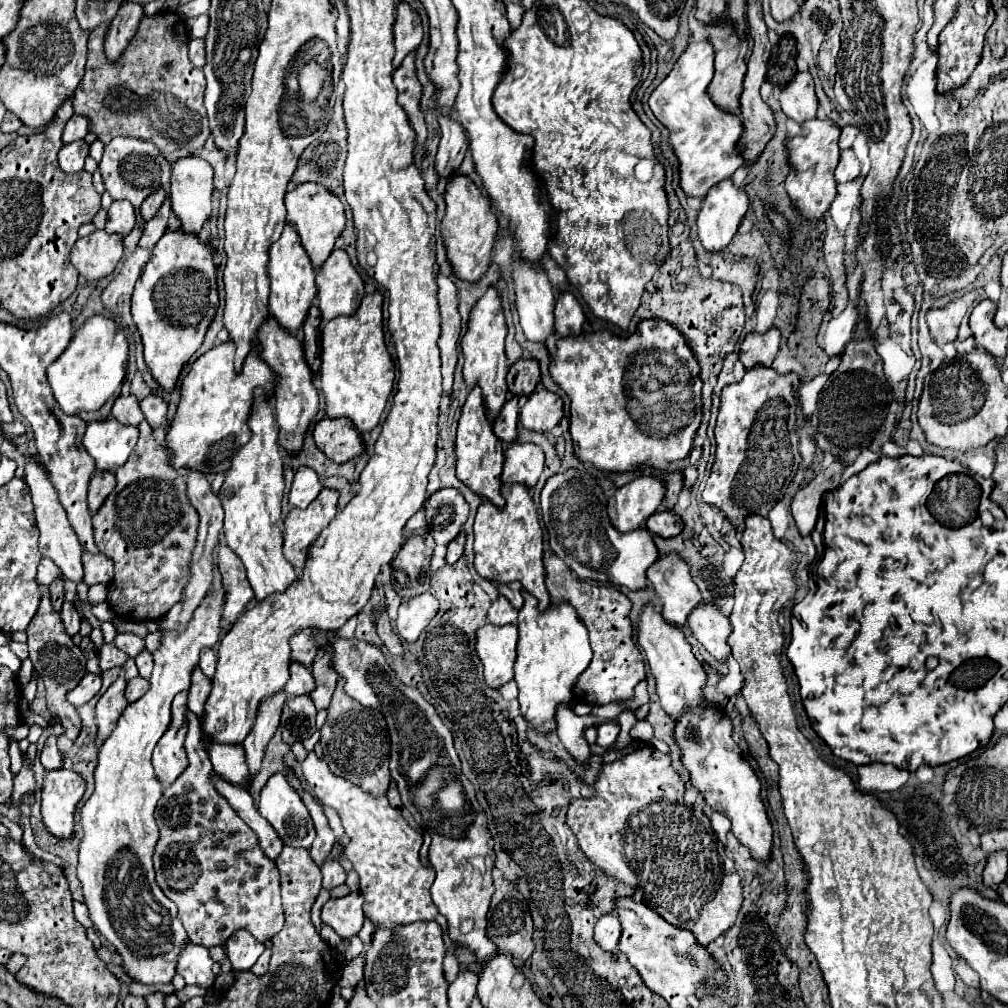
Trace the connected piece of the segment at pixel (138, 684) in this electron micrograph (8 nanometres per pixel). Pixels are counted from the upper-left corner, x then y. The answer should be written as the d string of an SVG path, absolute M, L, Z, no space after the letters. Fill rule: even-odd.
M137 676L137 678L129 680L129 682L127 682L127 690L125 690L127 702L135 702L135 700L139 700L147 690L149 690L149 682L147 682L145 678Z

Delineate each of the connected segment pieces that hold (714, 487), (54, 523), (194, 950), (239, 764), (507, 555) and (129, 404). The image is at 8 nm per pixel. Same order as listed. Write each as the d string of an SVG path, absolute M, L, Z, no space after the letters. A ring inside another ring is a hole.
M777 328L765 334L747 334L739 350L739 360L747 372L741 382L723 388L721 394L721 408L715 424L717 452L703 490L703 502L719 508L737 532L745 528L747 516L767 516L771 512L783 498L785 484L801 466L799 426L803 424L803 414L795 398L799 376L781 376L773 368L763 368L773 364L779 340L781 334Z
M27 458L27 466L25 466L25 482L29 484L29 490L31 490L31 500L33 500L33 506L35 506L35 516L37 516L37 528L41 532L39 536L39 550L41 550L41 556L43 558L49 558L53 560L63 576L75 584L83 582L83 564L81 564L81 554L83 554L83 546L79 544L77 536L75 536L75 530L71 528L69 520L67 520L67 514L65 514L65 508L61 506L59 498L57 498L57 492L55 492L55 486L51 484L43 464L35 464L35 460Z
M187 946L179 954L177 972L185 978L187 984L195 984L195 986L209 988L215 982L215 974L213 974L211 966L213 966L213 960L211 960L207 948Z
M211 744L211 748L205 750L213 762L213 770L217 772L217 776L223 776L223 780L227 780L229 784L251 788L243 744Z
M503 484L501 494L505 498L505 508L495 508L491 502L483 502L475 516L475 570L481 578L499 584L519 580L523 588L539 600L539 608L547 610L551 600L545 588L543 532L535 504L523 484Z
M133 394L119 396L115 400L115 404L113 404L111 416L115 420L119 420L121 424L133 424L133 426L137 426L137 424L141 424L145 420L145 416L143 416L143 412L139 408L139 400Z

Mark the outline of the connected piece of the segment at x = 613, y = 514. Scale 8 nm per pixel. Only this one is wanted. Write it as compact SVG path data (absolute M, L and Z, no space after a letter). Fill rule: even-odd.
M637 476L609 498L607 512L619 532L639 528L663 502L665 482L659 476Z

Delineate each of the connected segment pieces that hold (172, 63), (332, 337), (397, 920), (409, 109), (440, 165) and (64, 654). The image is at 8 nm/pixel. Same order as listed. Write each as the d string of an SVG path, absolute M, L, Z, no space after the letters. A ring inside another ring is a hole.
M175 12L145 16L117 62L107 60L103 50L109 26L111 22L105 22L89 36L87 72L73 96L75 114L87 116L91 128L101 128L107 120L107 138L99 138L103 144L109 144L115 136L151 140L169 164L201 150L211 134L203 106L205 76L187 58L189 36L183 18ZM151 70L153 74L149 74ZM155 100L159 100L159 120L147 116L147 106Z
M367 294L353 316L329 320L321 336L321 376L319 384L327 398L329 418L349 418L359 432L369 432L379 424L393 390L395 368L383 334L383 294Z
M315 752L303 760L303 776L313 790L313 796L327 806L333 806L343 822L343 830L349 836L345 856L359 874L359 892L365 898L365 916L379 928L395 928L413 924L417 920L435 920L437 906L431 900L429 888L435 880L431 864L423 864L419 858L421 834L413 830L407 820L389 806L387 796L371 796L357 784L335 776L325 760L319 760Z
M409 54L401 68L393 72L393 84L397 88L397 102L405 110L411 128L415 130L415 142L417 146L423 146L427 140L427 126L419 108L419 98L421 98L421 84L415 74L415 54Z
M439 118L441 126L441 142L439 142L439 152L435 156L435 172L439 178L449 180L453 174L457 174L463 156L469 148L467 136L463 128L453 120L453 118Z
M47 586L41 588L39 610L35 614L35 620L31 620L31 624L25 632L27 632L29 654L31 654L29 658L33 662L35 672L41 676L41 680L45 682L45 688L47 688L47 706L59 718L61 726L65 728L65 736L71 742L75 742L75 738L81 732L81 718L77 714L77 708L67 702L67 692L71 692L79 684L79 680L87 674L87 670L85 670L87 660L83 656L83 652L73 644L73 640L65 634L65 628L61 624L61 616L51 608Z

